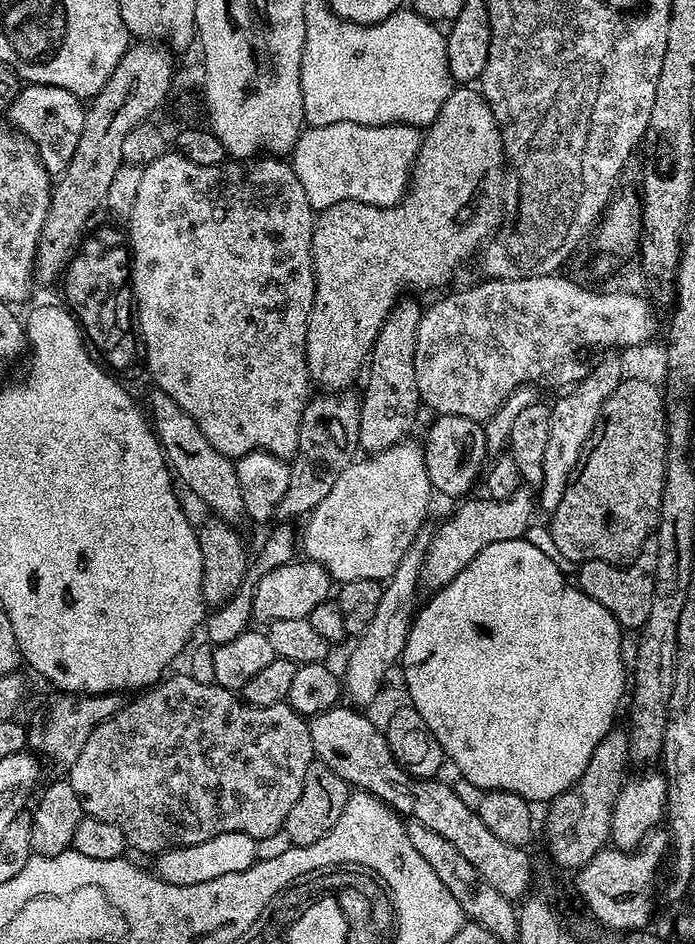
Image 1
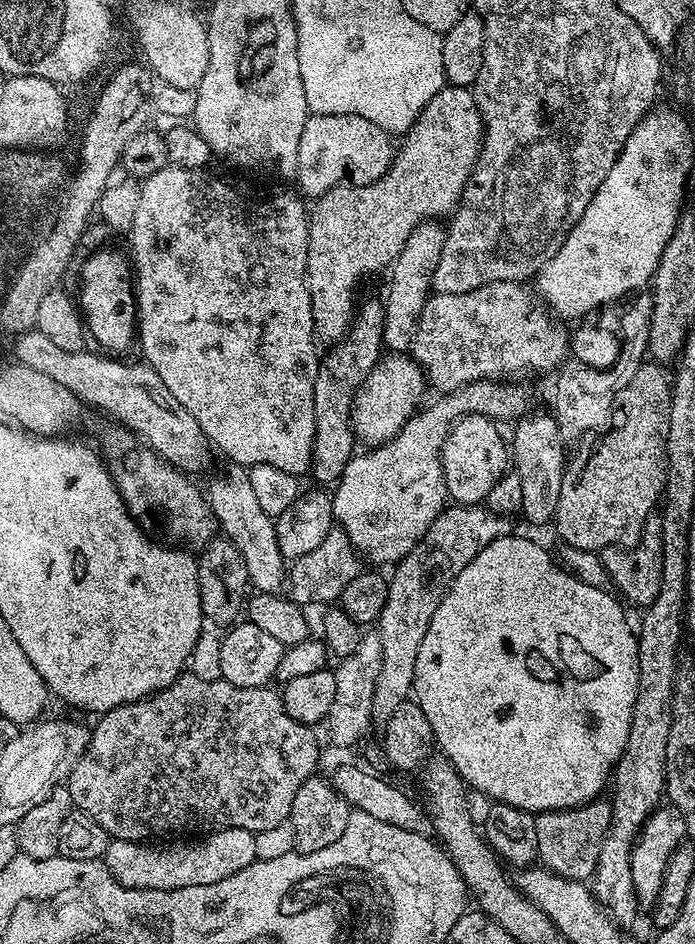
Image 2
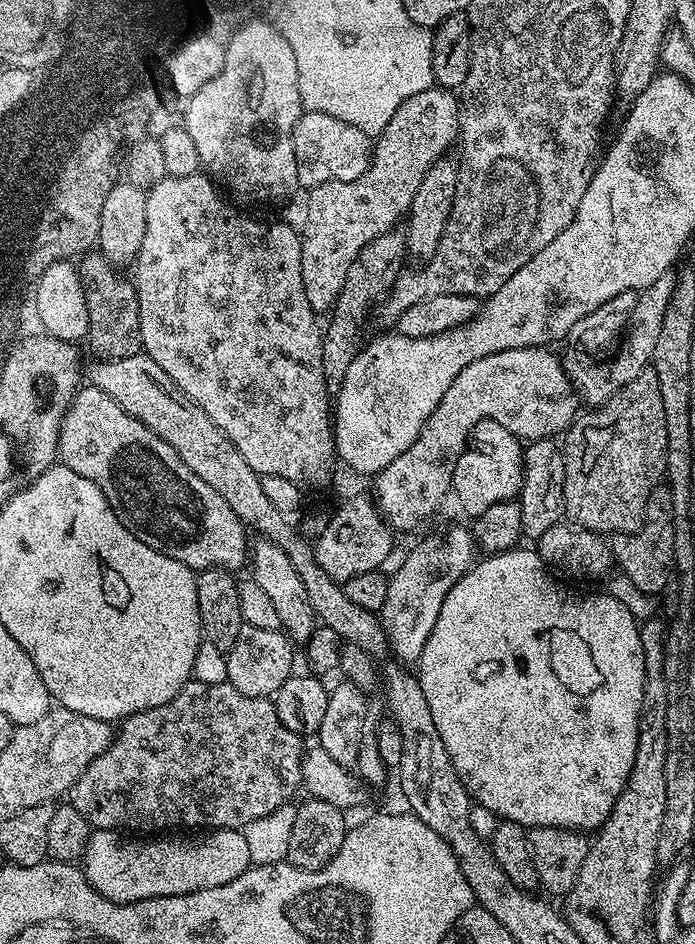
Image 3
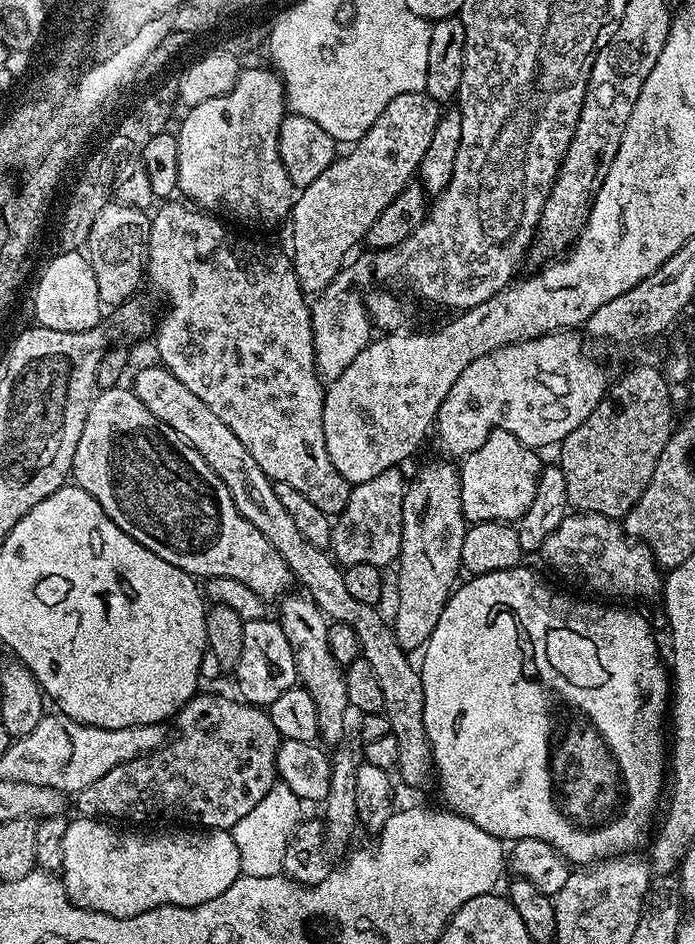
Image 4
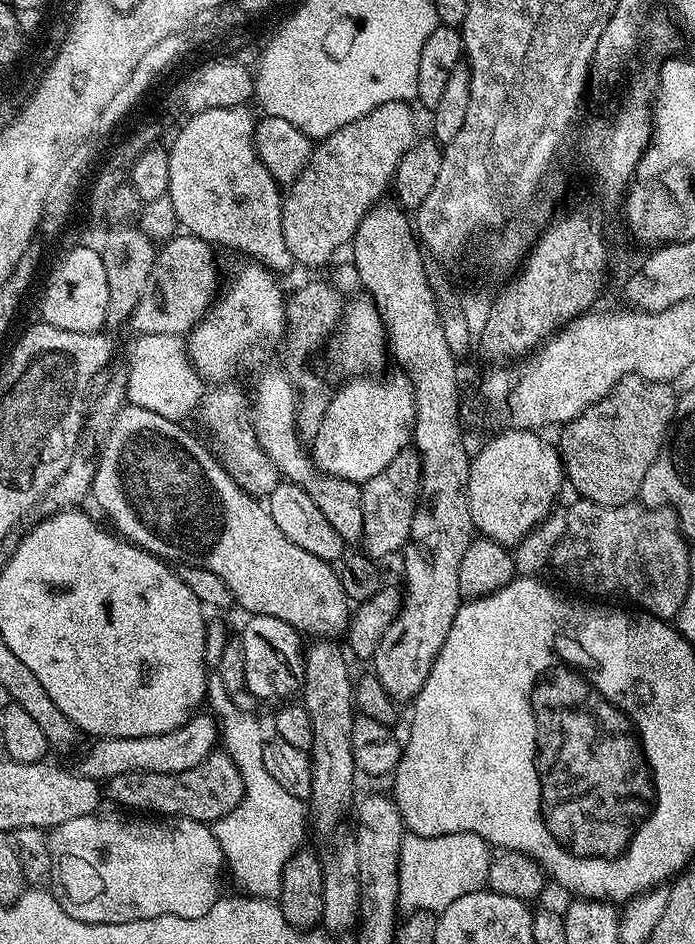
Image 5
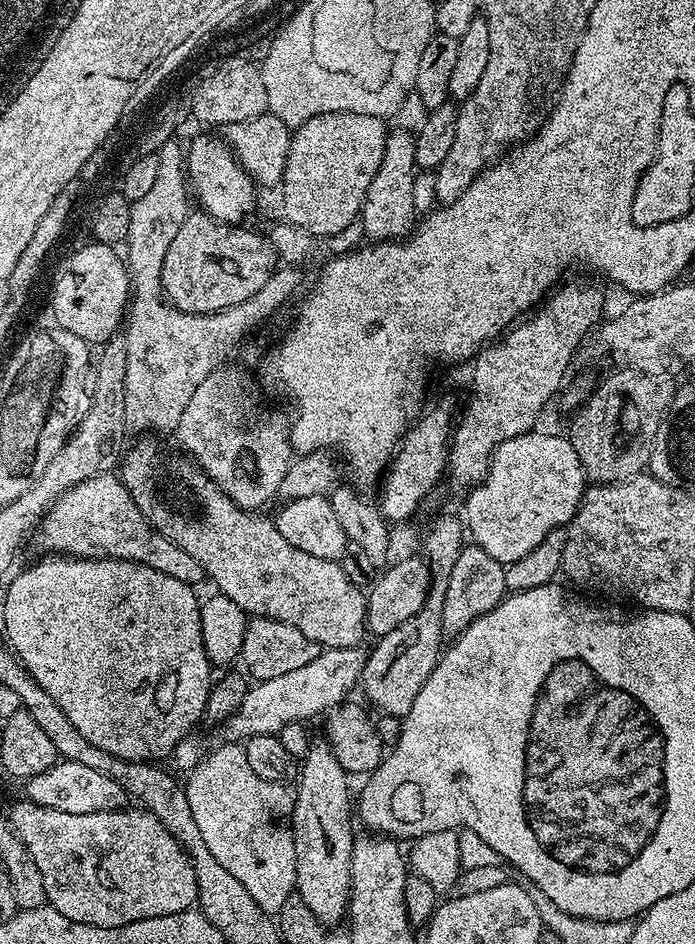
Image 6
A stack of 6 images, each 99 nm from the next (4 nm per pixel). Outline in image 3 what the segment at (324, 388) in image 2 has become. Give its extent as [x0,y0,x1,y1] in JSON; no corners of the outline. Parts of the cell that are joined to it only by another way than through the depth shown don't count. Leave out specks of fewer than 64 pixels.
[322,230,408,393]

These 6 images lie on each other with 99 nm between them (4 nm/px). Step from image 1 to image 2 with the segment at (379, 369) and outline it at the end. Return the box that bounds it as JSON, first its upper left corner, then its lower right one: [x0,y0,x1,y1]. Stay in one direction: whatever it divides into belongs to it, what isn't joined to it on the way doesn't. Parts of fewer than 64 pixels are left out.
[382,222,448,354]

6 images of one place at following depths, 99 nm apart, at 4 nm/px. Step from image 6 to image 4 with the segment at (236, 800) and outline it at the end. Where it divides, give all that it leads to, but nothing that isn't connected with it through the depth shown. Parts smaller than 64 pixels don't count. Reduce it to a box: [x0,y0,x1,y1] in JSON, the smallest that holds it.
[230,782,302,878]

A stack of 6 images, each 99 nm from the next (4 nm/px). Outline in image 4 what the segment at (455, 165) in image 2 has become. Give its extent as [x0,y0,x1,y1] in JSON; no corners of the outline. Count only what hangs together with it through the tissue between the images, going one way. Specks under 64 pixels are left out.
[290,92,442,294]

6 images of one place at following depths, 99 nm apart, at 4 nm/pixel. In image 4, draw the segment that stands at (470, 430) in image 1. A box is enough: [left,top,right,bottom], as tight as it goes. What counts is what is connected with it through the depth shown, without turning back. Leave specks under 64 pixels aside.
[458,428,542,524]

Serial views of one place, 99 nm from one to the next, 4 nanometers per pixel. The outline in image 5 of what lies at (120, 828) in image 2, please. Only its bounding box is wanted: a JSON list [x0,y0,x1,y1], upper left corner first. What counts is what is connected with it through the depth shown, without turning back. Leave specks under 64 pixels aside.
[106,750,244,822]

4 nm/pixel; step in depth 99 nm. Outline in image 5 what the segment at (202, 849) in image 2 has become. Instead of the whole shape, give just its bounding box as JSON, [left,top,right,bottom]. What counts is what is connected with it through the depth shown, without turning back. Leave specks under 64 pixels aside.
[47,814,226,924]

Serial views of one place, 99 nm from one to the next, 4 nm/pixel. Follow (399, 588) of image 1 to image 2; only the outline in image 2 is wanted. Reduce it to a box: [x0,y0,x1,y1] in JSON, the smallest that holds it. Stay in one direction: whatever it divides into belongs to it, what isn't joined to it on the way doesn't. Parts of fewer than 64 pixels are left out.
[326,634,382,748]

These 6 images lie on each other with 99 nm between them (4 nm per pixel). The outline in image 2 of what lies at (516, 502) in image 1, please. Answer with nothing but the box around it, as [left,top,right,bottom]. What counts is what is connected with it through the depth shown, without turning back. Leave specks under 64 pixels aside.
[371,506,513,730]

